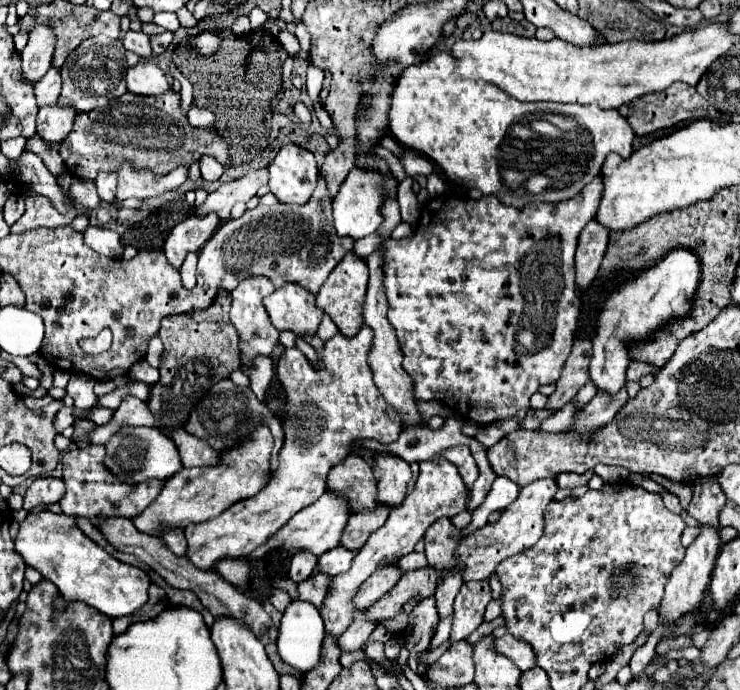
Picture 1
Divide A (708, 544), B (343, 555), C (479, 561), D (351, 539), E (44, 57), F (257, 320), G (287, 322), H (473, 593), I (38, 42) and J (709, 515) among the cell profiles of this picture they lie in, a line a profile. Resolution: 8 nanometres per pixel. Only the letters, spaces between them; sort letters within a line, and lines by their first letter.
A
B
C
D
E I
F
G
H
J

